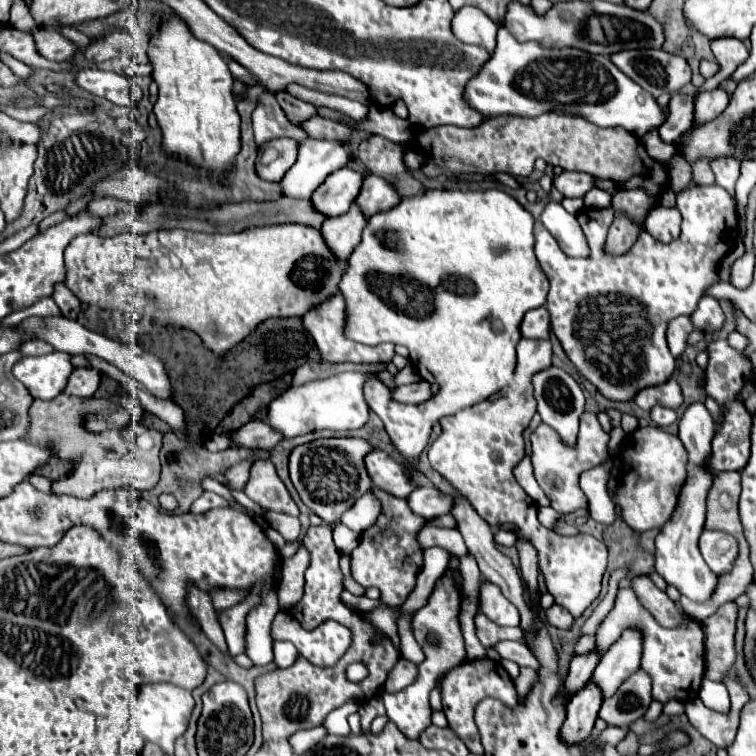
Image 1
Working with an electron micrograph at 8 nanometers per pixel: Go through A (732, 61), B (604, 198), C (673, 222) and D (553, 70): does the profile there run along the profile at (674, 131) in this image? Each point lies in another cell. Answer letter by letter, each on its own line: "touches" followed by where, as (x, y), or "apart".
A: apart
B: apart
C: apart
D: touches (665, 119)

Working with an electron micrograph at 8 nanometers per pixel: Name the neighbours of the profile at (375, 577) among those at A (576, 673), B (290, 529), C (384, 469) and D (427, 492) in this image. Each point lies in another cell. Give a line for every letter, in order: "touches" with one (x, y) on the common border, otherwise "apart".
A: apart
B: apart
C: touches (389, 492)
D: touches (414, 512)

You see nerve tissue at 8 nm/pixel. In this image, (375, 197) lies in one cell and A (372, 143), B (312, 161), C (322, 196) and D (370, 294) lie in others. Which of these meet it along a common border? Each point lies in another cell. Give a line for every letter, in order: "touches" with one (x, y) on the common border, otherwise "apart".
A: touches (389, 181)
B: apart
C: touches (359, 190)
D: touches (386, 209)

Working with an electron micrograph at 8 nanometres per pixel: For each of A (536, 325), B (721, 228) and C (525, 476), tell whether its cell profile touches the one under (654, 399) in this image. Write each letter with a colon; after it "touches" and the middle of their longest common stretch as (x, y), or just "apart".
A: apart
B: touches (650, 386)
C: apart

